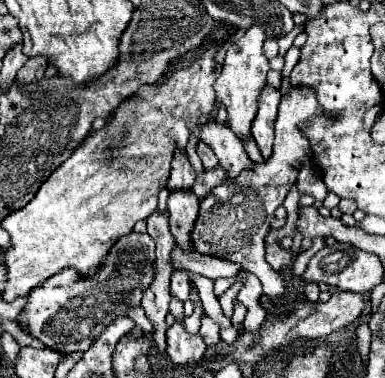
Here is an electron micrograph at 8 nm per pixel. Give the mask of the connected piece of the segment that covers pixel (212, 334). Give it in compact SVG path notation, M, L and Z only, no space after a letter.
M204 318L202 320L202 326L200 326L200 336L204 338L204 342L206 344L214 344L214 342L218 342L220 340L220 334L218 334L218 330L220 330L220 326L212 320L212 318Z

